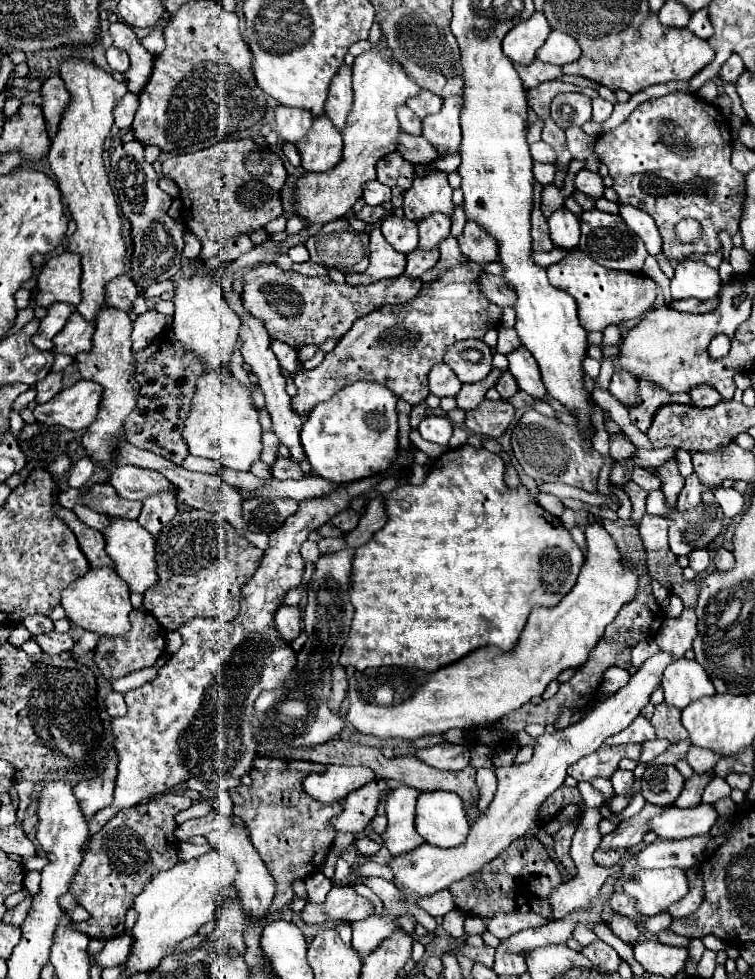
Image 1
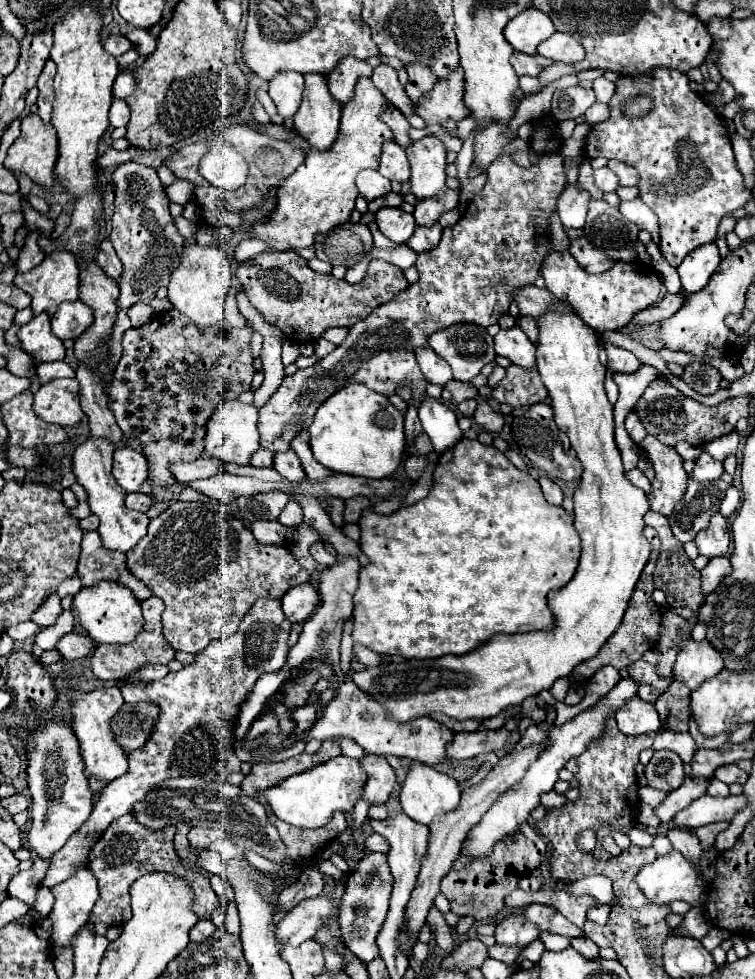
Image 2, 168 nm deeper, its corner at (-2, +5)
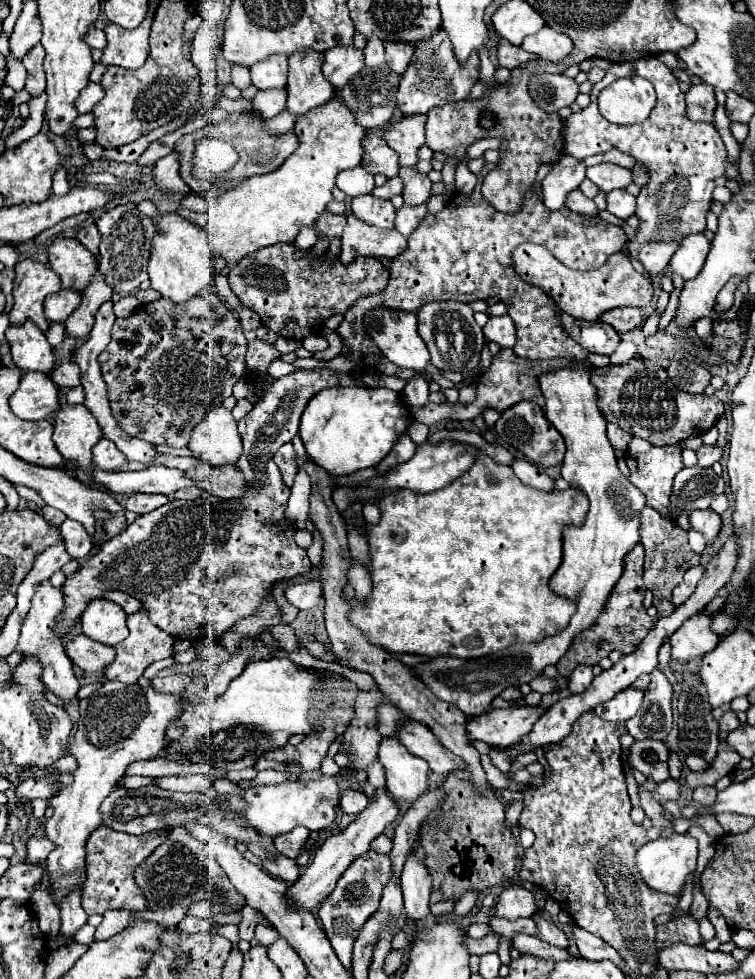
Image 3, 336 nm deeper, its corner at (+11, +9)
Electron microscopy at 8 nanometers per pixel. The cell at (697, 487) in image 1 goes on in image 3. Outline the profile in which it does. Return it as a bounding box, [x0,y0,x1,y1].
[697,446,723,468]

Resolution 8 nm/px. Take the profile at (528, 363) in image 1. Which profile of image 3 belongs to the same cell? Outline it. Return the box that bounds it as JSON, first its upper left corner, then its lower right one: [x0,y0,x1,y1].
[483,316,515,348]

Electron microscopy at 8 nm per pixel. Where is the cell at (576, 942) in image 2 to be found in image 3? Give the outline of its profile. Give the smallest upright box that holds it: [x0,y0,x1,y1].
[531,914,569,948]

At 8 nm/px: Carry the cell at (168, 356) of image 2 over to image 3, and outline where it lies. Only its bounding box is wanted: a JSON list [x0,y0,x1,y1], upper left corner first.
[99,292,247,448]

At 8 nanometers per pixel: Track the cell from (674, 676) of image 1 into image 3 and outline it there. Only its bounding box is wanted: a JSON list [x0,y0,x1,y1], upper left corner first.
[671,608,719,664]

